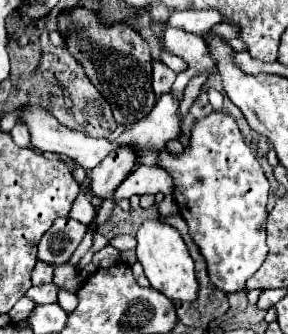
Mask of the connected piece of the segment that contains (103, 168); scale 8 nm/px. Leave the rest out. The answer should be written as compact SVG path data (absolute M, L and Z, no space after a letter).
M118 149L116 153L110 153L96 169L90 171L92 195L100 199L106 199L108 195L112 195L132 171L134 161L136 157L130 149Z

